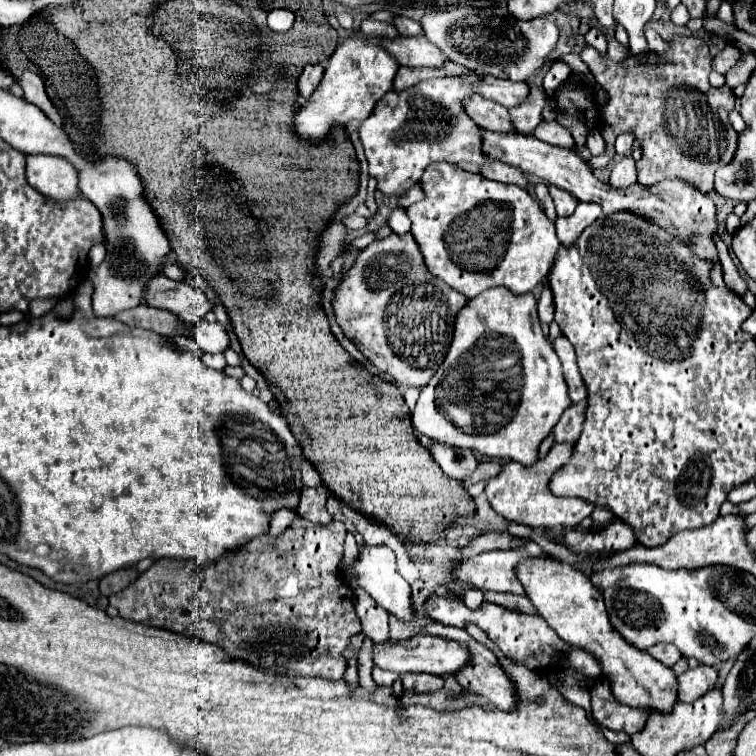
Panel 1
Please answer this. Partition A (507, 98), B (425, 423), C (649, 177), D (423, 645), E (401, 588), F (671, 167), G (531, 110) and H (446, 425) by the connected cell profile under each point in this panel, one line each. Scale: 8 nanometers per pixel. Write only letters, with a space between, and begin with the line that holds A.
A
B H
C F
D
E
G

